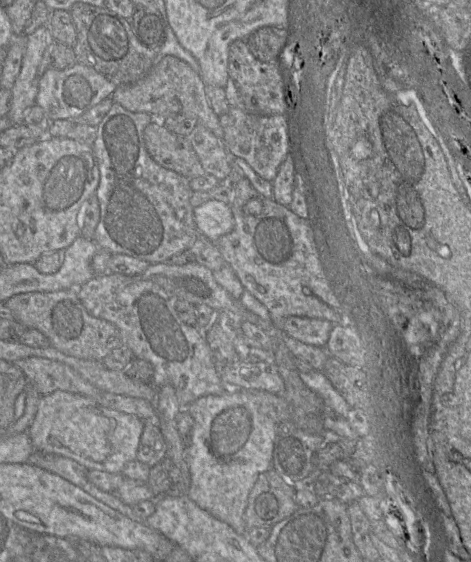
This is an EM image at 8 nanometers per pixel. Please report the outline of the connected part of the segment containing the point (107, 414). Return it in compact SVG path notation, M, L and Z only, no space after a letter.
M66 391L40 396L37 412L27 433L35 451L76 461L87 470L113 474L137 459L144 421L132 414L103 407L95 399Z

